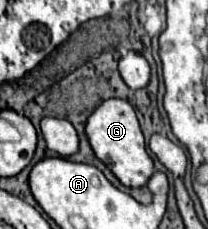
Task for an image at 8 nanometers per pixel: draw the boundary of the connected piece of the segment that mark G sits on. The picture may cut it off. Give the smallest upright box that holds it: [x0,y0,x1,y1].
[85,98,155,188]

